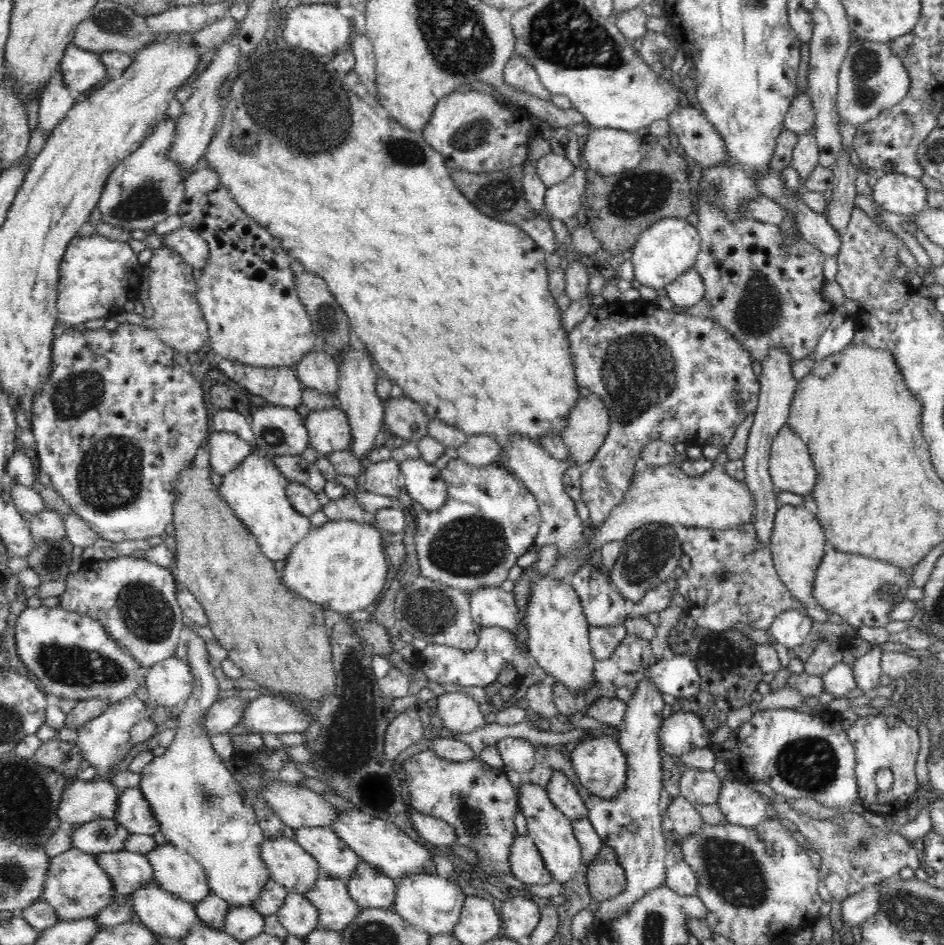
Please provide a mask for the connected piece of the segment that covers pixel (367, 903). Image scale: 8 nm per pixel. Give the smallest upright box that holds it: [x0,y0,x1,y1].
[346,860,396,911]

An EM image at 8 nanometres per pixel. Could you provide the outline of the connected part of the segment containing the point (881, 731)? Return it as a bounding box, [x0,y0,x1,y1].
[846,712,919,816]

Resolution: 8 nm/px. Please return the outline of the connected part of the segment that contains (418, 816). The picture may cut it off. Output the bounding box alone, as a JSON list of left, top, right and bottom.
[408,807,457,846]

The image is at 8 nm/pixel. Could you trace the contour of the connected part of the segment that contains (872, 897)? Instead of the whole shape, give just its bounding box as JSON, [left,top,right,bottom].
[842,886,880,926]

